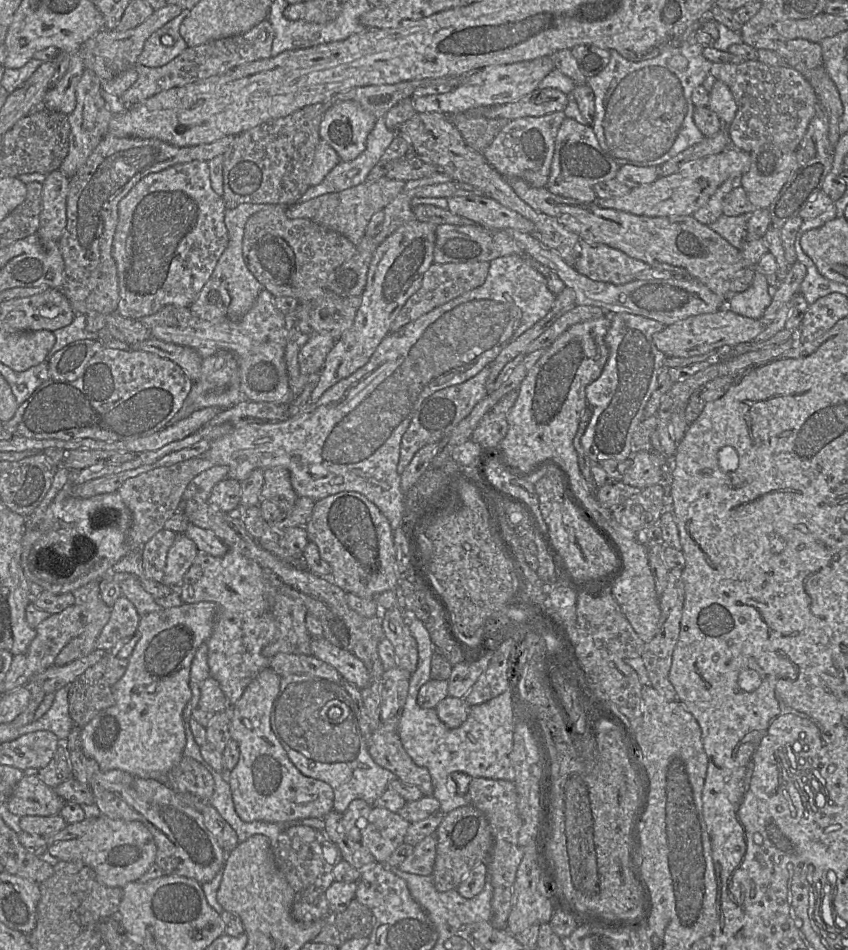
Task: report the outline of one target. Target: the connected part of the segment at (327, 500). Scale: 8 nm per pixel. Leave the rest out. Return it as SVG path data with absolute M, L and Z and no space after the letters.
M343 491L315 501L305 526L308 541L318 547L320 556L332 569L333 583L345 593L366 599L398 588L393 530L388 519L364 495Z

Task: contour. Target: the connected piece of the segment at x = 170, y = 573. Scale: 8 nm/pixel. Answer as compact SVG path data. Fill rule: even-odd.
M183 533L177 534L170 547L161 584L178 589L183 577L193 564L199 550Z

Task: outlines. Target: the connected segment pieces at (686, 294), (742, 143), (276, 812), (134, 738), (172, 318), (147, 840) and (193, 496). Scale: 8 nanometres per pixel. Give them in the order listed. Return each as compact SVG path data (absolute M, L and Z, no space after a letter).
M515 229L503 231L517 242L527 257L553 270L568 288L574 290L576 306L596 306L611 315L617 313L641 315L659 321L665 326L690 316L716 312L724 306L724 301L720 296L694 279L634 280L622 285L591 280L578 273L573 266L570 266L557 253L540 243L532 234Z
M744 61L740 64L713 63L710 74L729 87L737 104L736 115L728 126L732 147L750 153L764 145L773 145L796 152L815 116L818 102L813 88L798 71L759 61Z
M269 666L257 675L238 702L231 707L230 735L238 743L240 755L237 765L227 775L235 810L244 822L277 823L306 818L323 819L333 810L334 793L331 786L322 780L303 775L291 762L271 728L271 713L279 692L280 676Z
M211 602L162 609L140 617L140 639L128 658L128 667L114 686L114 704L102 710L88 724L81 727L84 752L93 758L101 771L119 769L142 778L166 783L168 772L183 758L186 745L184 709L191 699L190 669L200 645L206 643L213 629L216 605Z
M262 289L250 310L235 322L227 317L217 321L202 320L189 307L173 305L164 306L158 312L139 320L149 329L151 338L190 347L202 359L220 350L233 353L239 367L240 390L246 400L290 404L295 396L289 386L285 362L285 315L276 308L274 298L267 289Z
M100 815L94 824L81 836L62 840L48 846L46 850L51 856L61 861L81 862L92 868L97 880L109 887L123 888L127 883L136 882L155 863L157 847L147 827L139 821L124 821Z
M214 465L194 477L183 493L178 513L184 510L184 503L188 500L208 502L213 487L227 478L229 468L224 465Z

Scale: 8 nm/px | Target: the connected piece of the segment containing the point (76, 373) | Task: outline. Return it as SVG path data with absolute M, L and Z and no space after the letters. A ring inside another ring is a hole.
M99 339L74 341L48 360L50 379L57 381L74 381L84 372L89 360L104 347Z

